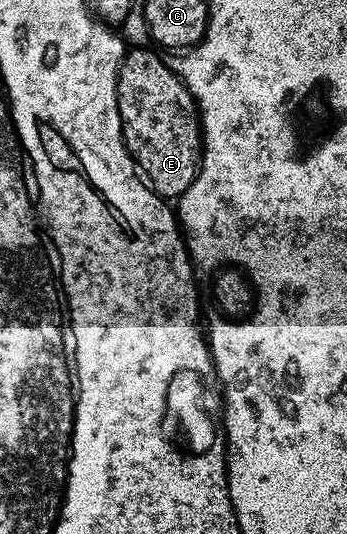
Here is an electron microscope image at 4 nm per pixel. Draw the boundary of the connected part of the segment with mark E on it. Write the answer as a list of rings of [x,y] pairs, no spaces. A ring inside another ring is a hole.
[[[146,46],[131,47],[122,58],[117,74],[117,106],[120,112],[122,138],[132,155],[135,165],[148,181],[151,189],[167,200],[182,196],[191,186],[201,161],[202,133],[201,117],[194,97],[188,92],[178,75],[171,69],[169,63]]]

